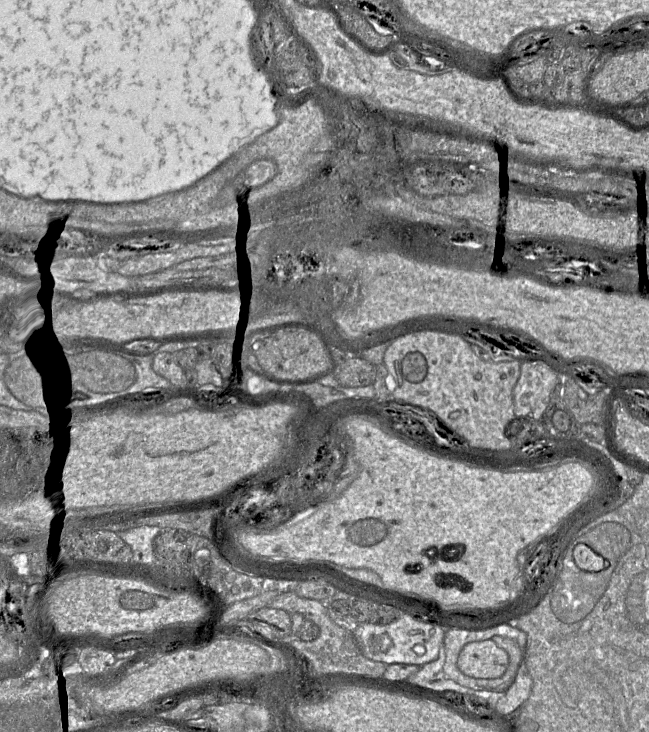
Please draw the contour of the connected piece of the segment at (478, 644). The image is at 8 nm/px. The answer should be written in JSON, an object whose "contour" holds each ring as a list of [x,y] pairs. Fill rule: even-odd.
{"contour":[[[492,639],[467,643],[457,659],[457,667],[462,673],[480,679],[502,677],[508,664],[508,653]]]}

